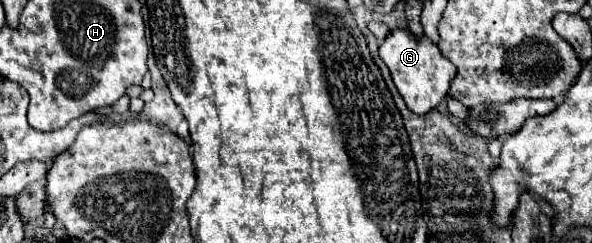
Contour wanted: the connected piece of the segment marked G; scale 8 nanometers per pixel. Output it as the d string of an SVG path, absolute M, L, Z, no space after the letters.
M392 29L380 45L380 57L388 65L394 85L406 101L408 109L416 115L424 115L438 107L438 103L448 95L450 83L458 71L450 59L442 55L436 43L432 43L426 35L414 35L410 29Z

